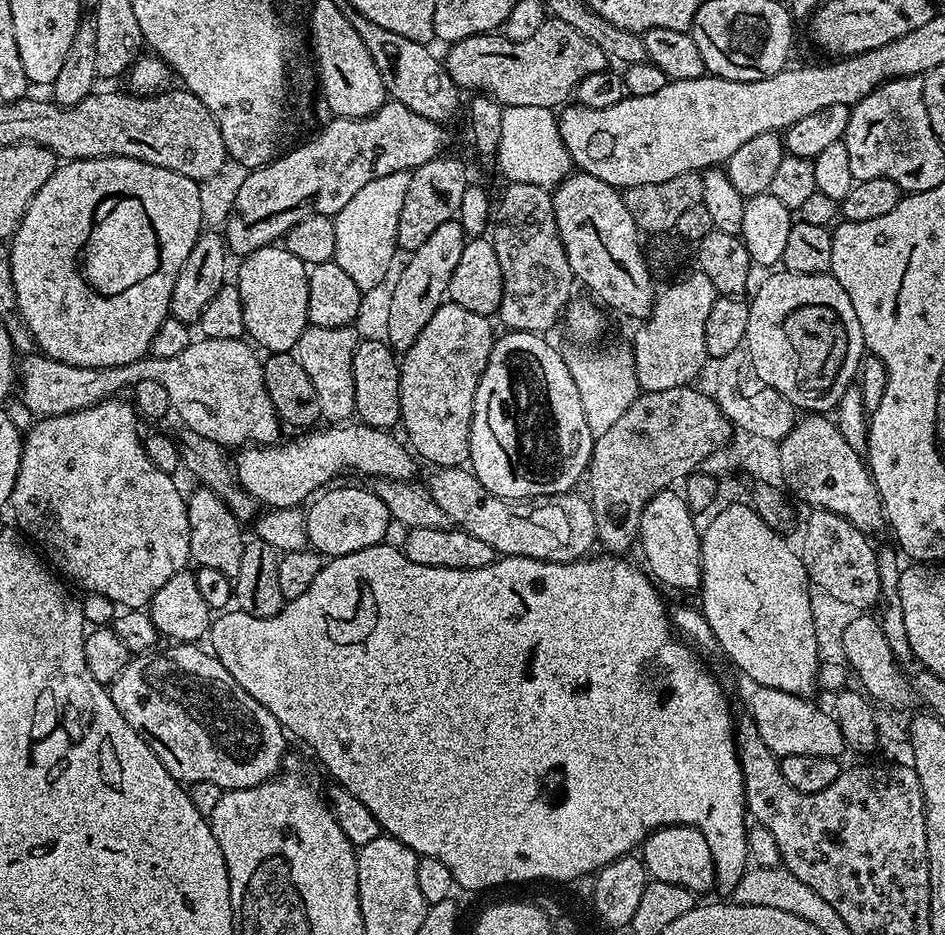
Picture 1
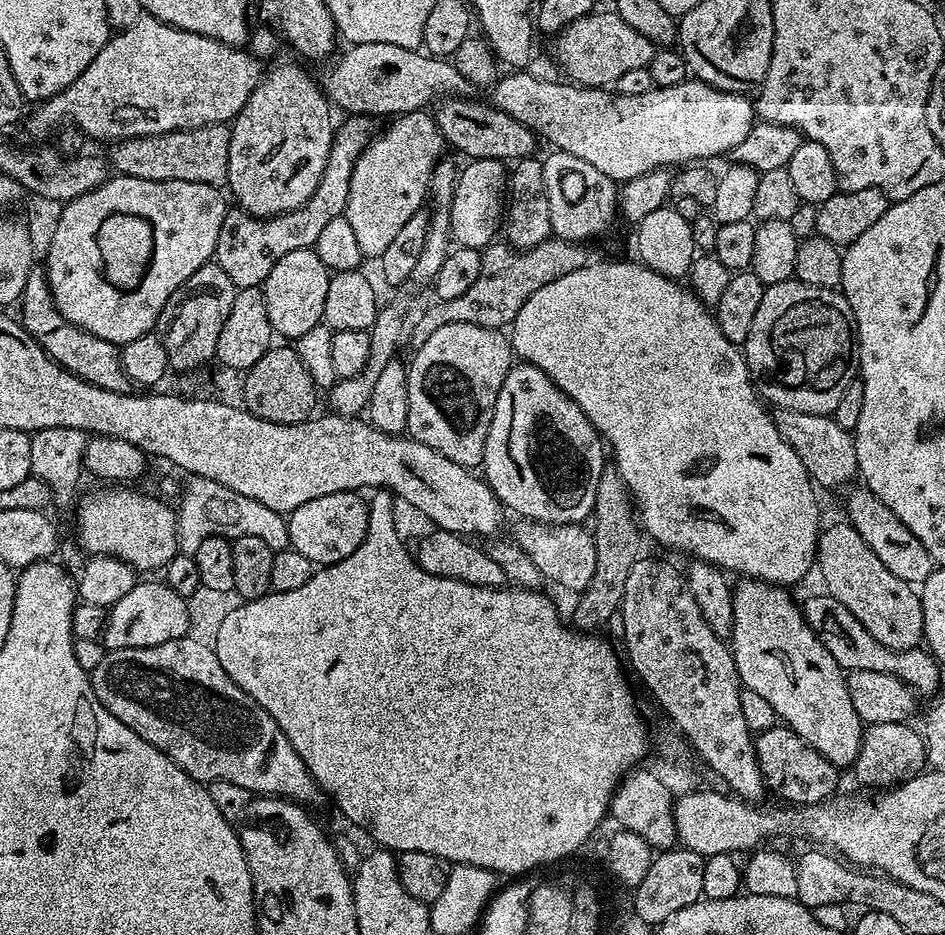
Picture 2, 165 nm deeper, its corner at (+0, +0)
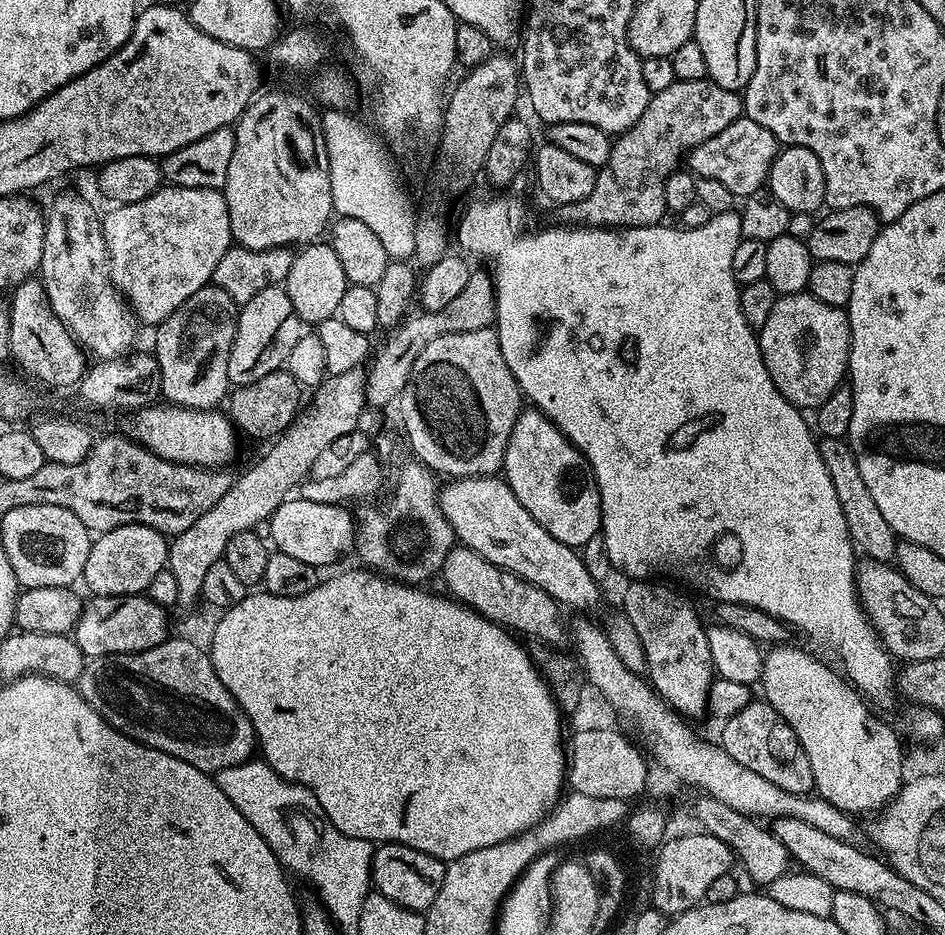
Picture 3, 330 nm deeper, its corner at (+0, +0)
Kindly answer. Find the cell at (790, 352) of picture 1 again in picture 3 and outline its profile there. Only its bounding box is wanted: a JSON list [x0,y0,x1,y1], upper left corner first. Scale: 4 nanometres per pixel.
[758,292,850,410]

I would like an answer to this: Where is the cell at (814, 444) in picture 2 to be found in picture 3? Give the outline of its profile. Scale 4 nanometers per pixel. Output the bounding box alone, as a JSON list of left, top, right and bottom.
[819,439,898,564]

